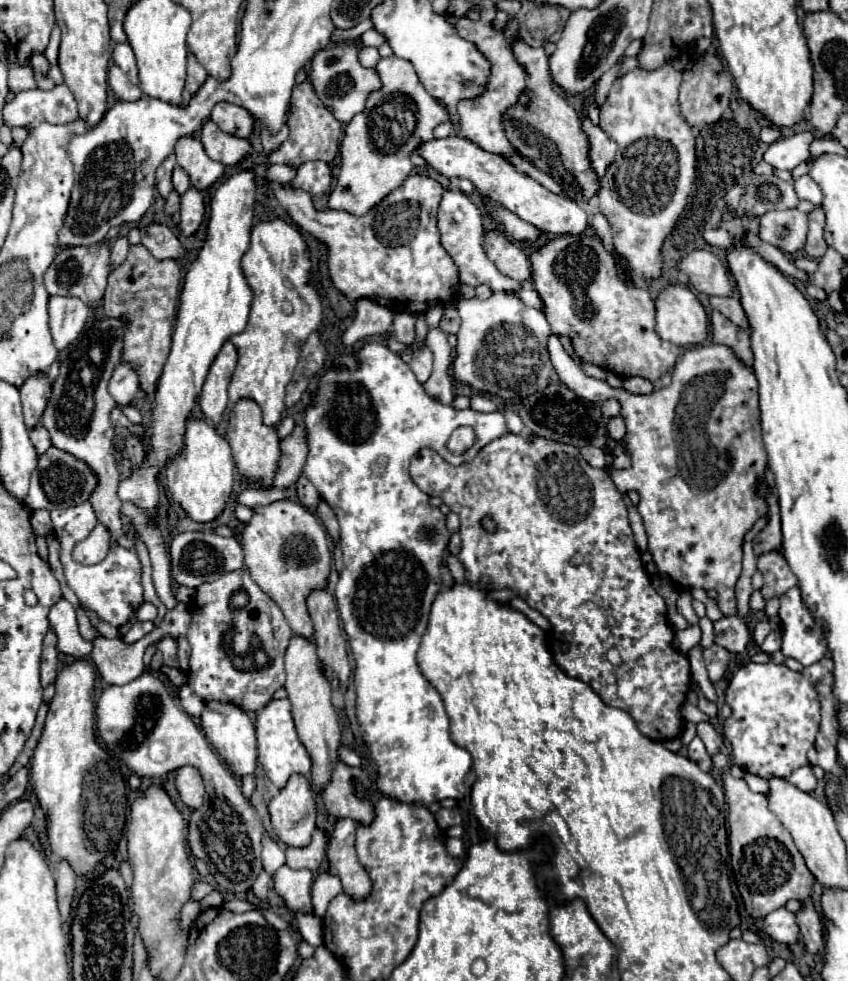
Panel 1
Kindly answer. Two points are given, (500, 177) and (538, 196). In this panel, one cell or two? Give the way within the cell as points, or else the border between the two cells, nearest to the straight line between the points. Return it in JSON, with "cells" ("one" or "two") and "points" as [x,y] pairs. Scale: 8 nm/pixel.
{"cells":"one","points":[[519,184]]}

